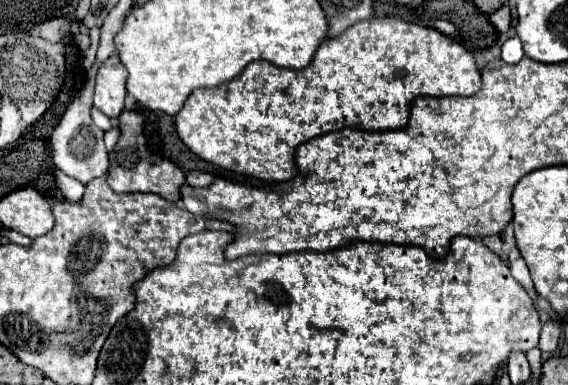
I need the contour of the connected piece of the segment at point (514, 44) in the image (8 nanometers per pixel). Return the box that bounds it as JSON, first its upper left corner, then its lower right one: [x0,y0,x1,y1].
[501,36,525,64]

